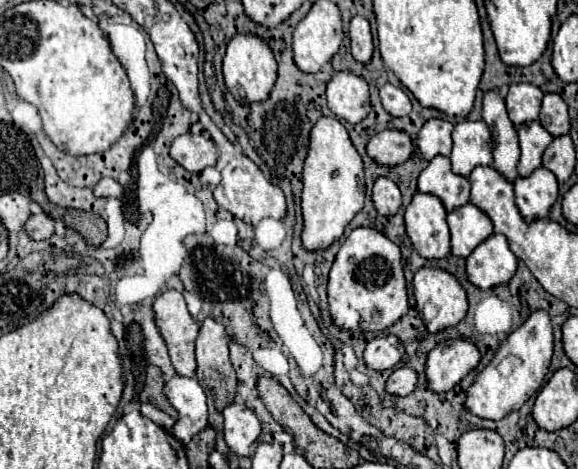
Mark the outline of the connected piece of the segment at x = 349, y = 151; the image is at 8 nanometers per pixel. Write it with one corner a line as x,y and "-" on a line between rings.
321,117
311,129
311,143
303,171
303,195
301,195
303,249
325,251
331,243
335,243
343,235
349,221
363,209
363,201
365,201
363,161
357,149
353,147
343,123
335,117

